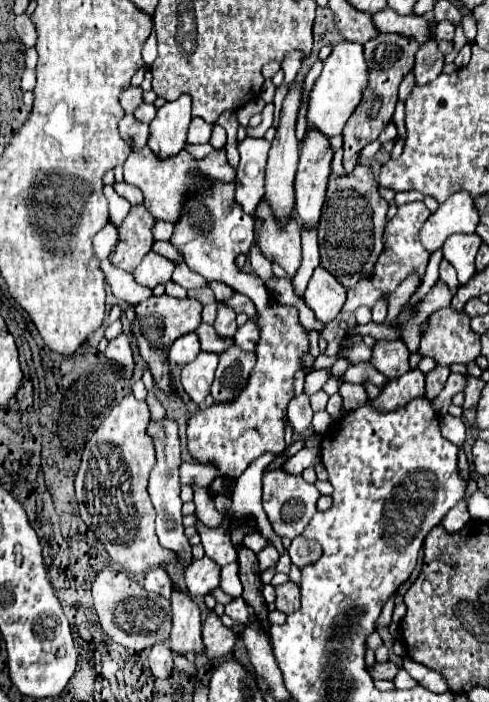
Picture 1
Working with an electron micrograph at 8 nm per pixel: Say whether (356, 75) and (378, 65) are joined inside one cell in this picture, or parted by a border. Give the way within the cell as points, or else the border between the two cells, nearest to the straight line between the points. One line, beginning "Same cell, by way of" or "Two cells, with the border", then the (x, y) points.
Two cells, with the border (341, 135), (345, 123), (347, 123), (353, 111), (361, 102), (362, 92), (364, 92), (368, 83), (368, 67), (363, 55), (363, 45)

